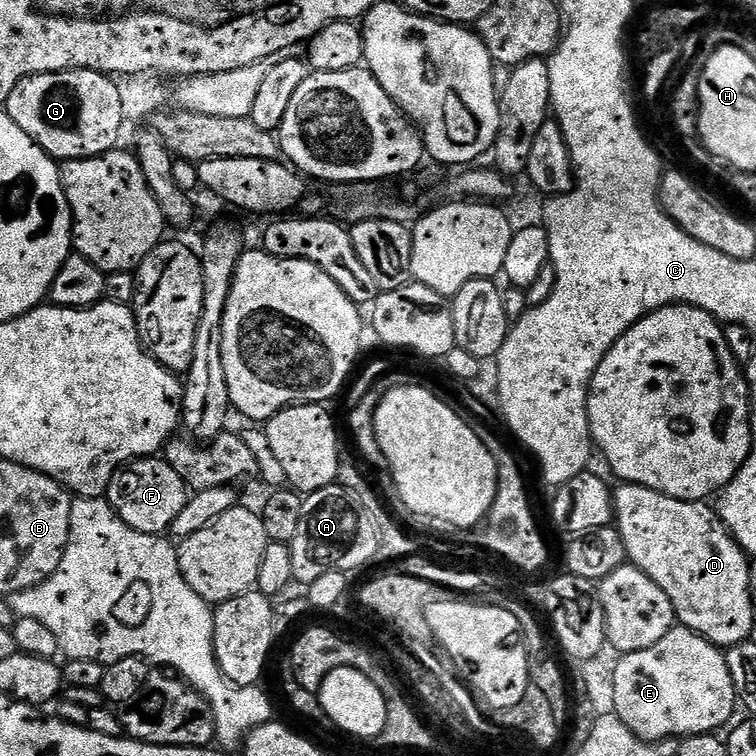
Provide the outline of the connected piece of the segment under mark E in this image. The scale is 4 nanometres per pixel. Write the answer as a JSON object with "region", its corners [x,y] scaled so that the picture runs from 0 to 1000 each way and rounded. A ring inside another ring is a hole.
{"region":[[[896,828],[886,833],[886,839],[881,839],[881,844],[876,844],[876,849],[870,849],[865,854],[860,854],[854,860],[844,860],[843,862],[833,862],[819,869],[820,874],[815,878],[815,885],[810,889],[810,931],[812,935],[812,946],[823,955],[828,955],[828,960],[835,968],[845,976],[845,979],[854,979],[866,981],[870,979],[881,979],[885,976],[903,976],[907,974],[922,974],[923,971],[934,971],[940,968],[943,971],[951,970],[952,962],[972,944],[974,937],[976,942],[976,922],[974,919],[974,909],[966,897],[966,886],[963,885],[963,874],[959,864],[942,852],[931,841],[925,841],[923,837],[915,836],[911,831]]]}

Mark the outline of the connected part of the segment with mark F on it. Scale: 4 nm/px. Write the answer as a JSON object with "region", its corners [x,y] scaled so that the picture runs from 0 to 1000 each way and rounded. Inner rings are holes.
{"region":[[[192,603],[181,606],[153,620],[143,635],[140,660],[143,668],[177,701],[188,706],[210,709],[228,697],[230,685],[241,680],[251,655],[249,639],[214,606]]]}

